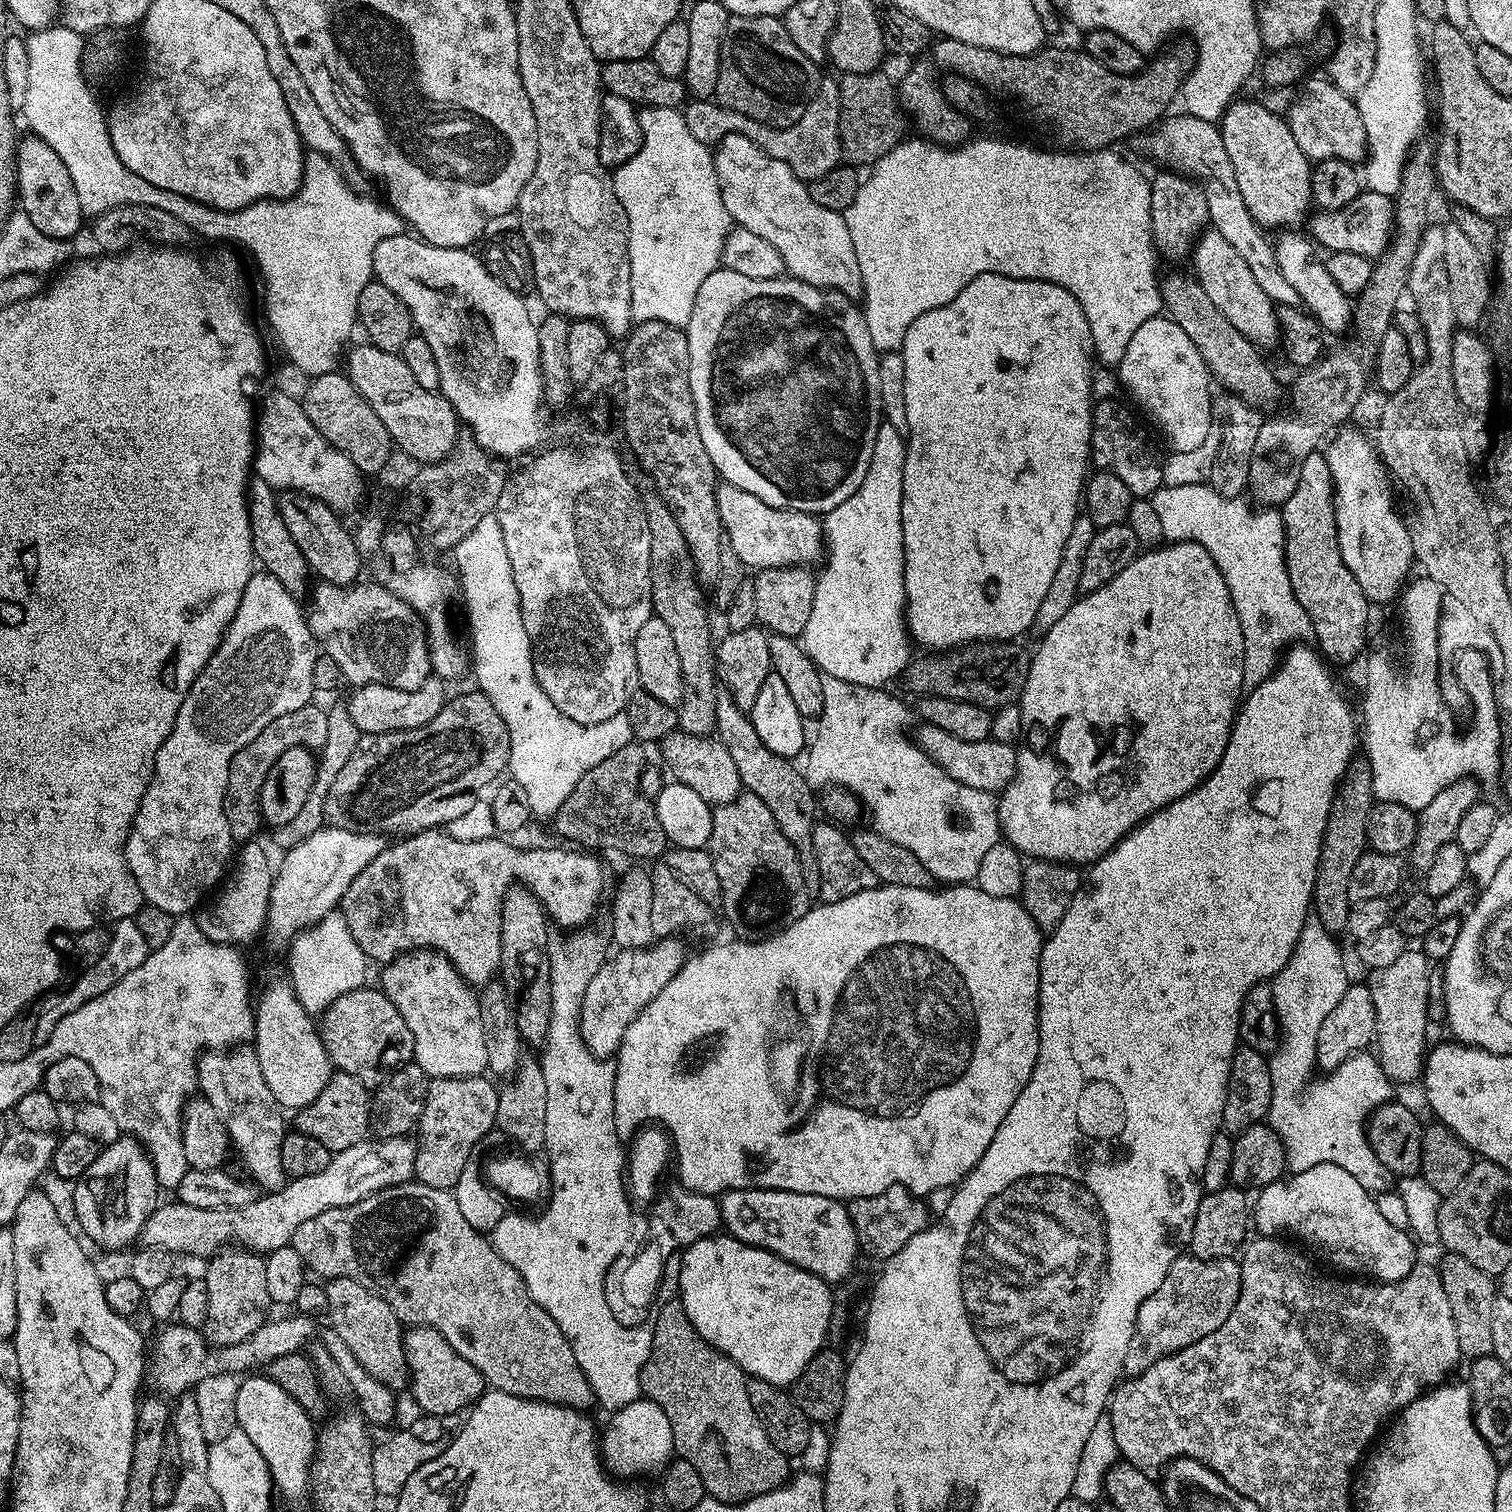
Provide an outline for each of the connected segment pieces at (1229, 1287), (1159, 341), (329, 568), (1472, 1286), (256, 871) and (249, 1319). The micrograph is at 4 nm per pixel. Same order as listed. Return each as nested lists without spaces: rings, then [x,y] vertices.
[[[1191,1254],[1177,1256],[1175,1262],[1170,1266],[1162,1286],[1142,1302],[1142,1306],[1136,1315],[1134,1334],[1130,1338],[1130,1346],[1126,1350],[1126,1362],[1124,1363],[1123,1375],[1131,1378],[1142,1376],[1154,1362],[1158,1362],[1163,1356],[1170,1356],[1173,1352],[1181,1352],[1186,1346],[1206,1338],[1206,1334],[1214,1334],[1226,1318],[1234,1310],[1240,1293],[1240,1266],[1235,1259],[1227,1260],[1200,1260]]]
[[[1161,314],[1142,322],[1138,330],[1130,338],[1130,346],[1126,346],[1126,354],[1122,354],[1122,362],[1118,365],[1120,380],[1128,387],[1128,392],[1140,403],[1140,408],[1156,423],[1158,431],[1164,435],[1172,452],[1198,450],[1202,442],[1210,439],[1214,432],[1214,389],[1213,381],[1202,354],[1198,354],[1198,346],[1190,342],[1190,334],[1178,326],[1167,315]]]
[[[284,490],[279,493],[278,503],[282,522],[286,522],[286,530],[290,530],[290,538],[298,542],[298,550],[306,558],[309,569],[320,575],[319,579],[326,584],[342,586],[357,583],[360,576],[360,559],[362,553],[356,545],[355,535],[343,524],[341,517],[318,498],[307,496],[305,492]]]
[[[1445,1251],[1438,1263],[1440,1281],[1446,1290],[1446,1298],[1450,1302],[1450,1310],[1454,1314],[1454,1326],[1458,1330],[1458,1346],[1461,1357],[1469,1361],[1492,1355],[1494,1333],[1490,1330],[1490,1322],[1494,1314],[1494,1302],[1498,1295],[1498,1284],[1491,1276],[1487,1276],[1474,1262],[1466,1262],[1458,1254]]]
[[[244,842],[239,845],[234,856],[234,863],[222,884],[225,892],[217,900],[209,899],[195,913],[195,922],[206,934],[206,938],[219,944],[245,946],[244,944],[250,943],[259,932],[261,935],[268,923],[268,903],[270,902],[274,864],[268,861],[267,850],[256,843]]]
[[[221,1250],[207,1261],[208,1273],[203,1273],[202,1278],[210,1294],[210,1310],[206,1325],[206,1340],[212,1346],[230,1346],[250,1338],[254,1330],[258,1330],[269,1319],[268,1308],[273,1307],[270,1290],[266,1290],[265,1257],[247,1250]]]

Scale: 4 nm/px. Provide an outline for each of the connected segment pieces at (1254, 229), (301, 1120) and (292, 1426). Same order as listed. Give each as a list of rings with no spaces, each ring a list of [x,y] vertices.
[[[1181,114],[1169,115],[1151,130],[1137,135],[1134,143],[1140,147],[1144,156],[1157,160],[1160,166],[1173,172],[1187,174],[1199,182],[1208,199],[1208,218],[1211,227],[1250,266],[1258,286],[1265,291],[1273,304],[1285,308],[1295,308],[1301,303],[1298,290],[1286,282],[1282,274],[1282,266],[1278,266],[1276,249],[1271,239],[1267,240],[1265,229],[1253,220],[1250,210],[1246,210],[1246,202],[1242,202],[1242,194],[1238,190],[1238,182],[1234,179],[1234,166],[1230,166],[1230,154],[1226,154],[1226,146],[1222,146],[1223,131],[1213,121],[1203,120],[1197,116]]]
[[[339,1070],[333,1071],[330,1082],[310,1106],[299,1109],[295,1113],[295,1131],[310,1134],[310,1138],[318,1138],[322,1146],[326,1146],[333,1154],[346,1150],[350,1146],[358,1146],[369,1139],[372,1126],[372,1097],[370,1090],[356,1076]]]
[[[248,1374],[241,1379],[238,1390],[238,1410],[236,1411],[236,1423],[239,1431],[244,1432],[254,1446],[258,1446],[258,1452],[262,1458],[266,1458],[266,1466],[272,1475],[272,1483],[275,1491],[280,1492],[288,1500],[300,1500],[307,1497],[310,1492],[310,1473],[312,1470],[312,1458],[316,1455],[316,1433],[314,1421],[308,1412],[278,1382],[274,1382],[266,1374]]]

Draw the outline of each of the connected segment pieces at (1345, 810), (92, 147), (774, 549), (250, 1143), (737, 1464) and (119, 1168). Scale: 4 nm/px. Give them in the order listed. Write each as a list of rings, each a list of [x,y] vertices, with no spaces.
[[[1353,759],[1340,779],[1336,797],[1326,822],[1322,850],[1318,858],[1318,874],[1314,882],[1312,908],[1315,919],[1328,932],[1340,934],[1348,926],[1348,909],[1350,907],[1350,874],[1358,866],[1358,858],[1368,848],[1368,816],[1372,813],[1374,803],[1374,781],[1372,766],[1367,759]]]
[[[63,26],[38,28],[27,33],[24,45],[26,54],[30,54],[30,82],[26,89],[26,102],[22,109],[24,120],[28,123],[27,131],[42,138],[62,158],[70,179],[74,181],[74,190],[78,190],[78,202],[85,217],[95,218],[100,214],[96,208],[109,212],[111,208],[121,208],[120,188],[112,188],[112,154],[114,142],[110,142],[105,109],[100,109],[98,101],[92,97],[89,81],[84,75],[85,37],[79,32]]]
[[[727,482],[717,487],[716,501],[726,543],[734,546],[734,554],[742,558],[745,569],[812,566],[825,555],[824,529],[813,513],[766,506],[762,498],[754,498],[754,494]]]
[[[236,1046],[205,1051],[197,1061],[197,1087],[227,1126],[229,1139],[252,1173],[251,1179],[266,1192],[284,1187],[288,1177],[282,1166],[282,1142],[288,1130],[284,1125],[283,1109],[263,1077],[255,1049]]]
[[[679,1299],[668,1300],[654,1322],[650,1354],[640,1371],[640,1391],[666,1410],[675,1455],[702,1474],[704,1491],[711,1499],[748,1500],[789,1479],[789,1457],[770,1442],[750,1406],[746,1373],[700,1337]]]
[[[131,1138],[115,1140],[113,1144],[97,1151],[94,1162],[90,1162],[86,1174],[75,1181],[75,1185],[76,1224],[79,1231],[84,1231],[100,1248],[124,1248],[131,1240],[135,1241],[144,1228],[148,1215],[158,1207],[161,1199],[159,1196],[162,1195],[160,1183],[156,1181],[156,1167],[140,1141]]]

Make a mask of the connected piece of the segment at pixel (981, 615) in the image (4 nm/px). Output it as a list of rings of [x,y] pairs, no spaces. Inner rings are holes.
[[[987,272],[987,273],[986,273],[986,274],[982,274],[982,275],[981,275],[981,276],[979,276],[979,277],[978,277],[978,278],[974,278],[974,279],[973,279],[973,280],[971,280],[971,282],[969,282],[969,284],[967,284],[967,286],[965,286],[965,287],[964,287],[964,288],[963,288],[963,289],[962,289],[962,290],[961,290],[961,292],[960,292],[960,293],[958,293],[958,294],[957,294],[957,296],[955,296],[955,298],[954,298],[954,299],[953,299],[953,300],[951,300],[951,301],[950,301],[950,302],[946,302],[946,306],[938,306],[938,307],[937,307],[937,308],[935,308],[935,309],[934,309],[934,310],[926,310],[926,314],[922,314],[922,318],[921,318],[921,319],[920,319],[920,320],[915,320],[915,321],[914,321],[914,322],[910,322],[910,330],[906,330],[906,338],[905,338],[905,339],[904,339],[904,347],[903,347],[903,349],[902,349],[902,351],[903,351],[903,353],[904,353],[904,361],[905,361],[905,362],[906,362],[906,378],[905,378],[905,379],[904,379],[904,385],[905,385],[905,386],[906,386],[906,422],[907,422],[907,423],[908,423],[908,430],[907,430],[907,433],[906,433],[906,447],[905,447],[905,449],[904,449],[904,473],[903,473],[903,474],[902,474],[902,494],[903,494],[903,495],[904,495],[904,497],[903,497],[903,498],[902,498],[902,542],[903,542],[903,543],[904,543],[904,619],[905,619],[905,621],[906,621],[906,627],[907,627],[907,630],[908,630],[908,634],[909,634],[909,637],[911,637],[911,639],[912,639],[912,640],[913,640],[913,641],[915,641],[915,643],[916,643],[916,640],[917,640],[917,642],[918,642],[918,643],[920,643],[920,644],[921,644],[921,646],[922,646],[922,647],[924,647],[924,650],[947,650],[947,649],[950,649],[950,648],[958,648],[958,647],[960,647],[960,645],[961,645],[961,644],[975,644],[975,643],[977,643],[977,642],[1012,642],[1012,641],[1015,641],[1015,640],[1016,640],[1016,639],[1017,639],[1017,638],[1020,638],[1020,635],[1022,635],[1022,634],[1023,634],[1023,632],[1024,632],[1024,631],[1026,631],[1026,630],[1027,630],[1027,628],[1029,628],[1029,629],[1031,629],[1031,628],[1032,628],[1032,627],[1033,627],[1033,625],[1035,625],[1035,623],[1036,623],[1036,615],[1037,615],[1037,614],[1038,614],[1038,608],[1039,608],[1039,607],[1040,607],[1040,606],[1042,606],[1042,598],[1046,598],[1046,590],[1050,590],[1050,582],[1054,582],[1054,574],[1055,574],[1055,572],[1056,572],[1056,571],[1057,571],[1057,570],[1058,570],[1058,562],[1062,562],[1062,550],[1066,550],[1066,538],[1070,538],[1070,530],[1074,530],[1074,522],[1075,522],[1075,521],[1076,521],[1076,517],[1077,517],[1077,516],[1079,516],[1079,515],[1081,515],[1081,512],[1082,512],[1082,493],[1083,493],[1083,490],[1084,490],[1084,486],[1085,486],[1085,483],[1086,483],[1086,473],[1087,473],[1087,472],[1088,472],[1088,471],[1089,471],[1089,468],[1090,468],[1090,449],[1091,449],[1091,446],[1092,446],[1092,410],[1093,410],[1093,407],[1094,407],[1094,402],[1093,402],[1093,400],[1092,400],[1092,401],[1091,401],[1091,400],[1090,400],[1090,398],[1091,398],[1091,396],[1092,396],[1092,364],[1093,364],[1093,365],[1094,365],[1094,345],[1093,345],[1093,343],[1092,343],[1092,335],[1091,335],[1091,334],[1090,334],[1090,322],[1089,322],[1089,321],[1088,321],[1088,319],[1087,319],[1087,318],[1086,318],[1086,314],[1085,314],[1085,313],[1084,313],[1084,311],[1083,311],[1083,310],[1082,310],[1082,306],[1078,306],[1078,298],[1074,298],[1074,294],[1070,294],[1070,290],[1066,290],[1066,289],[1065,289],[1065,288],[1063,288],[1063,287],[1062,287],[1062,286],[1058,286],[1058,285],[1057,285],[1057,284],[1051,284],[1051,283],[1050,283],[1050,282],[1046,282],[1046,281],[1045,281],[1045,280],[1019,280],[1019,279],[1018,279],[1018,278],[1010,278],[1010,277],[1009,277],[1009,276],[1007,276],[1007,274],[1005,274],[1005,273],[1002,273],[1002,272]]]

